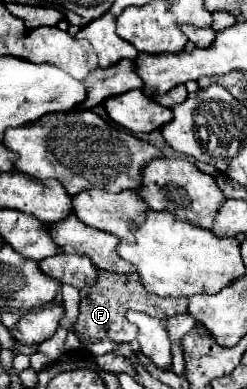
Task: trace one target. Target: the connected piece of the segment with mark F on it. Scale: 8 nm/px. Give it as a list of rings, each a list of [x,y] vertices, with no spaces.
[[[98,270],[96,282],[88,288],[80,290],[80,314],[72,326],[76,334],[82,334],[84,340],[98,340],[98,338],[110,338],[114,342],[130,342],[132,340],[132,324],[126,320],[128,310],[138,310],[148,316],[166,320],[174,314],[186,312],[188,298],[158,298],[144,290],[144,286],[138,282],[136,274],[116,274],[116,272],[102,272]]]

